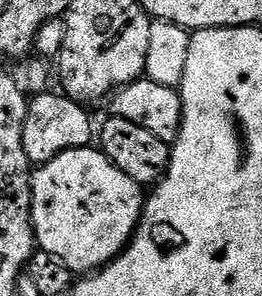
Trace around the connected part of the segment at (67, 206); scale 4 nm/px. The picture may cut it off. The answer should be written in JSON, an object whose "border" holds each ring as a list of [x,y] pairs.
{"border":[[[96,146],[67,149],[51,161],[40,164],[32,172],[33,188],[33,232],[37,235],[37,246],[47,253],[55,253],[63,265],[74,273],[100,271],[113,262],[133,240],[141,224],[141,214],[147,198],[142,184],[131,181],[123,169],[119,169]]]}

